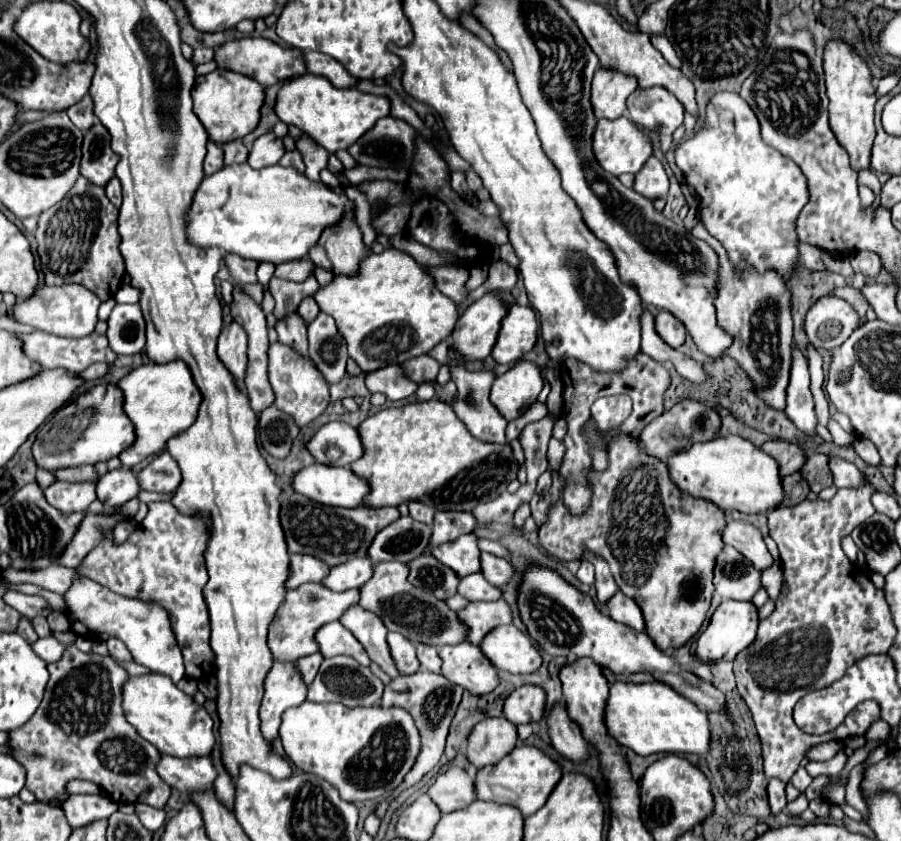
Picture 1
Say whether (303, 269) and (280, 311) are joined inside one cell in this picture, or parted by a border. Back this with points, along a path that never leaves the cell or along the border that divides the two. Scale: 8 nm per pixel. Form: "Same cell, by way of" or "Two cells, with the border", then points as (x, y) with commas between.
Two cells, with the border (274, 275), (277, 275), (280, 279), (290, 280), (298, 283), (305, 282), (305, 280), (308, 280), (310, 277), (314, 277)

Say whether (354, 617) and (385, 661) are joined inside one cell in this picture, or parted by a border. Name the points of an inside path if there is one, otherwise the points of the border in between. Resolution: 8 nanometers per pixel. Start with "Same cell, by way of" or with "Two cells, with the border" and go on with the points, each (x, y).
Same cell, by way of (372, 650)

